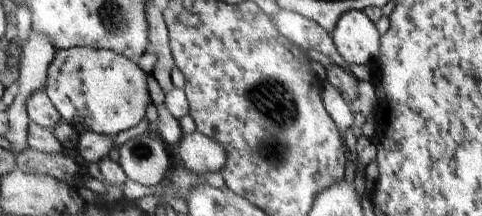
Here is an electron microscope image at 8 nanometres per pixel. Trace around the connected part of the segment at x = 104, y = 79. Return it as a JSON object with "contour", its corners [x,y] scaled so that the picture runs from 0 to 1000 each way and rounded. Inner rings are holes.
{"contour":[[[162,213],[116,236],[110,282],[100,306],[89,412],[127,532],[129,565],[154,588],[162,620],[195,611],[230,634],[301,560],[303,509],[315,472],[307,384],[303,384],[305,343],[282,301],[280,282],[214,222],[193,227]]]}

